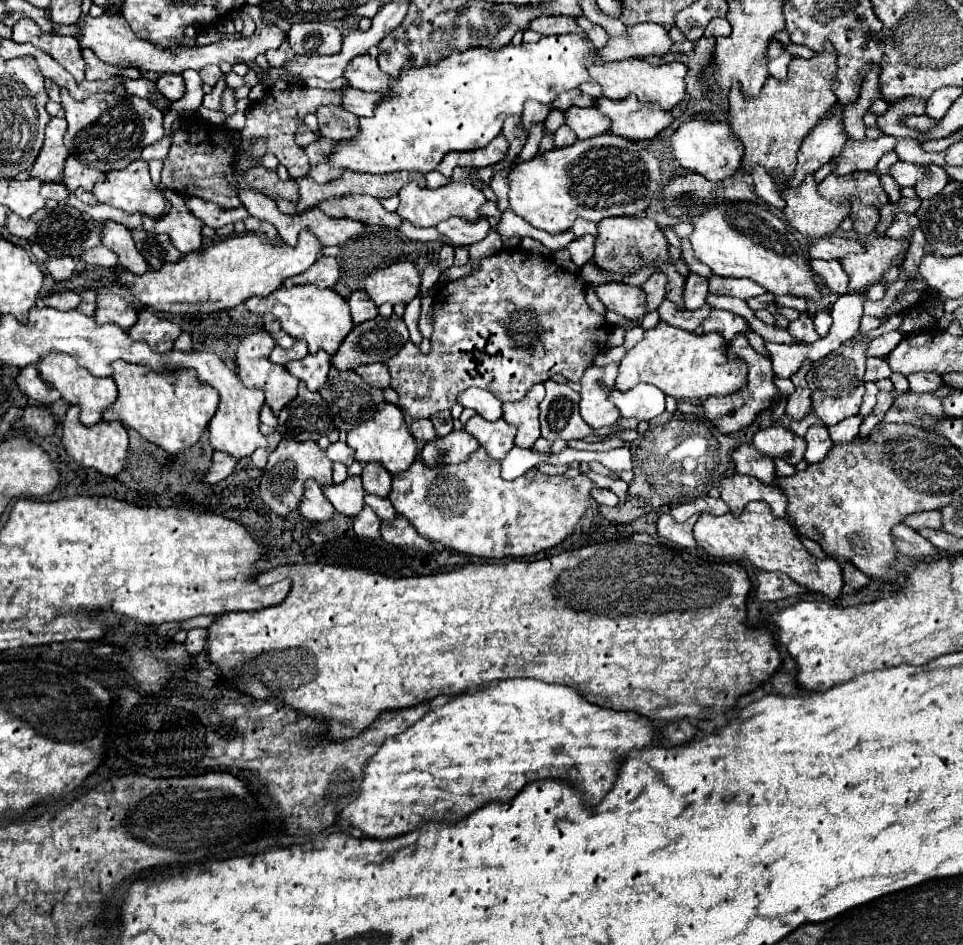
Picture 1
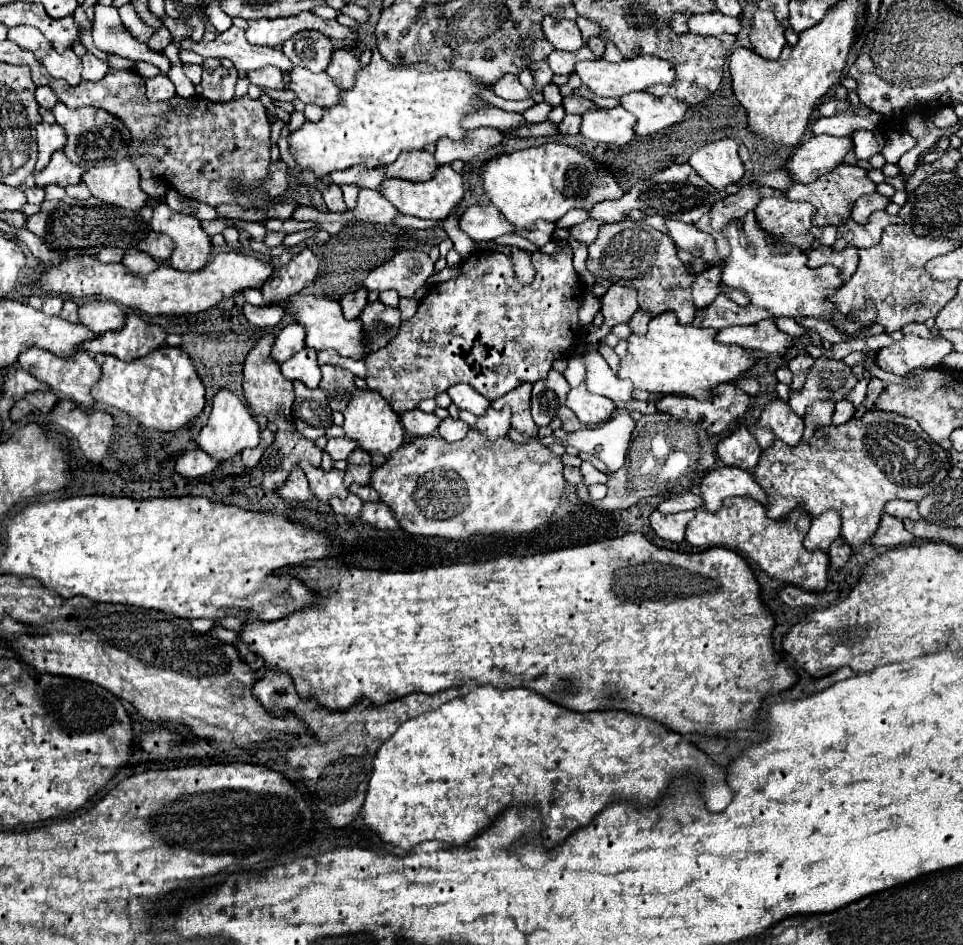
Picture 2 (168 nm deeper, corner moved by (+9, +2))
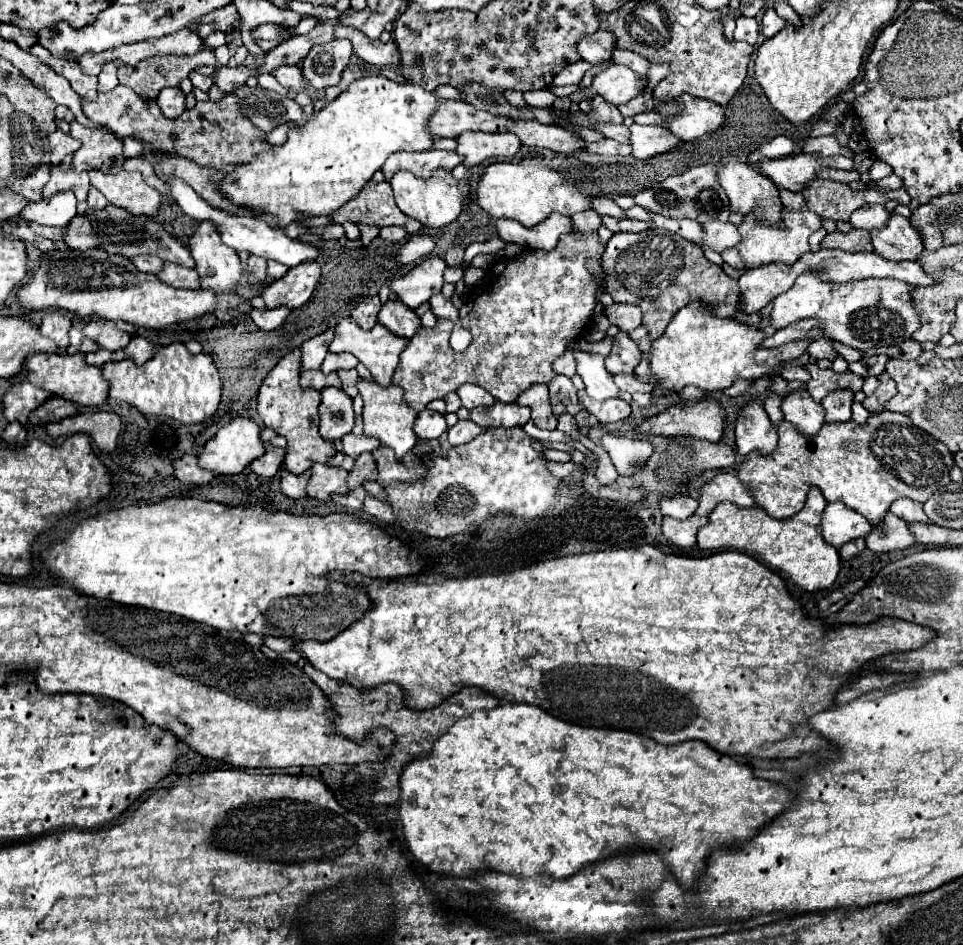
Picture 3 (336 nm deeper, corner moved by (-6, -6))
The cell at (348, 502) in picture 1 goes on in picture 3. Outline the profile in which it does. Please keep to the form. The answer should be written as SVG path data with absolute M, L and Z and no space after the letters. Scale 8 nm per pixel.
M315 463L311 467L311 479L307 485L309 497L315 497L319 501L331 501L331 495L339 493L345 495L349 491L347 487L349 473L341 467L327 467Z

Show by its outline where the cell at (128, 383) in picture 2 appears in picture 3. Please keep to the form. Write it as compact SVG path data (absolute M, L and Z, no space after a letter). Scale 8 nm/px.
M183 343L161 347L145 365L135 365L129 359L109 361L103 365L103 375L109 381L111 399L125 401L143 415L165 415L185 425L211 417L221 401L221 379L211 355L193 355Z

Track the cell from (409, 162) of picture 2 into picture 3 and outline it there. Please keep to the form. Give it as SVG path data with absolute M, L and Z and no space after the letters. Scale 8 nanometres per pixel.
M429 149L427 153L395 153L383 165L383 175L389 181L395 171L411 171L419 179L429 179L435 169L453 171L463 159L455 151L437 151Z

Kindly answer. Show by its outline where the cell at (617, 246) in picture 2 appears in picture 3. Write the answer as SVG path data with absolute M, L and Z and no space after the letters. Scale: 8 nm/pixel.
M647 229L641 233L615 233L609 243L605 245L605 253L601 257L603 271L605 271L605 291L613 297L615 303L635 303L643 311L643 327L649 331L651 339L657 339L665 333L667 325L671 323L673 315L693 303L701 301L711 315L717 317L729 317L733 313L739 313L735 307L735 279L723 273L721 267L709 263L703 255L703 249L671 231L665 229Z

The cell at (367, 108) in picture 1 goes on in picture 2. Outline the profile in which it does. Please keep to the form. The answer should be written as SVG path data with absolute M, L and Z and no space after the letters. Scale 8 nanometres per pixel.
M294 67L288 73L288 89L296 93L302 103L312 103L320 107L336 105L340 97L340 87L326 73L310 73L304 67Z

